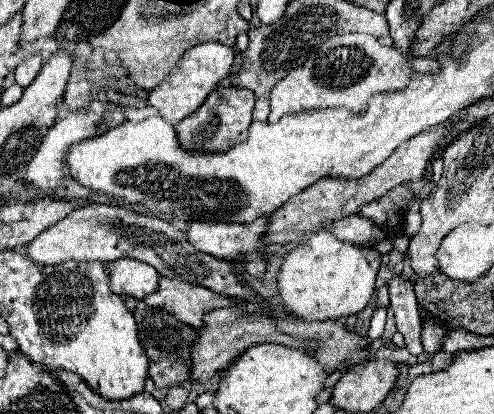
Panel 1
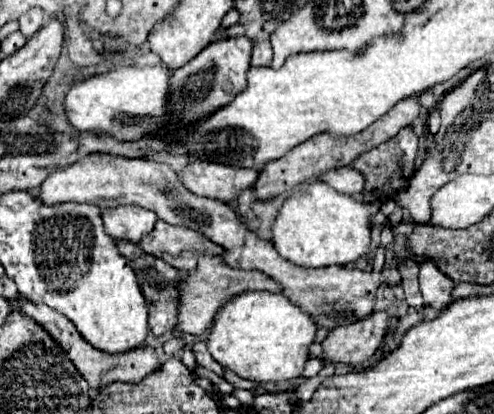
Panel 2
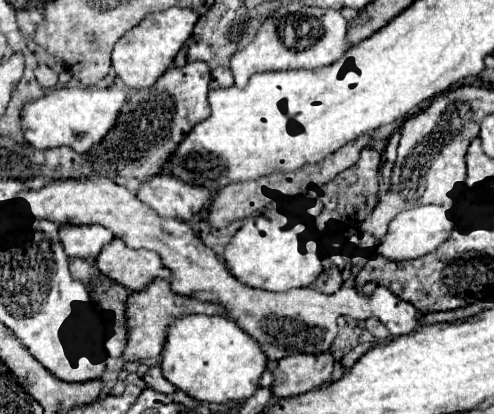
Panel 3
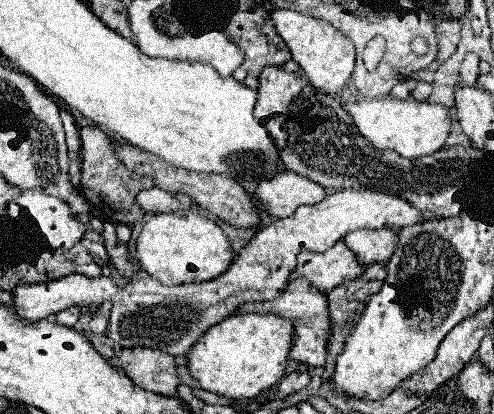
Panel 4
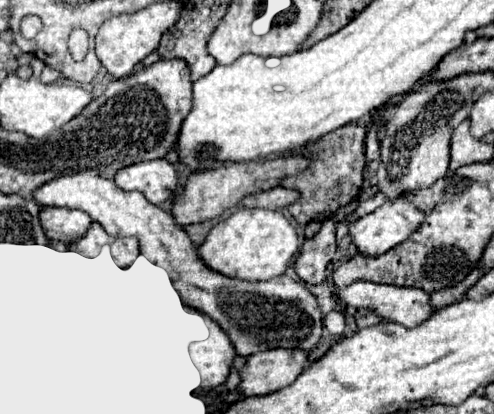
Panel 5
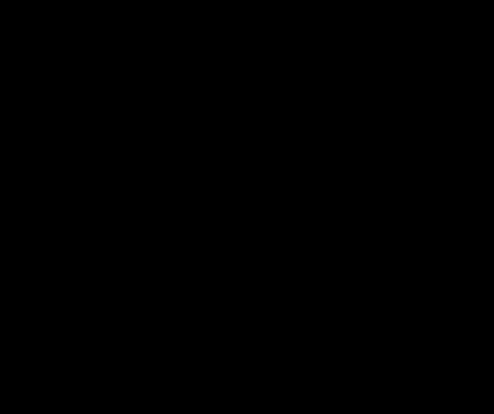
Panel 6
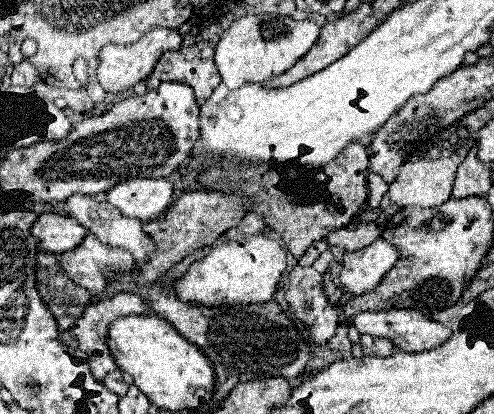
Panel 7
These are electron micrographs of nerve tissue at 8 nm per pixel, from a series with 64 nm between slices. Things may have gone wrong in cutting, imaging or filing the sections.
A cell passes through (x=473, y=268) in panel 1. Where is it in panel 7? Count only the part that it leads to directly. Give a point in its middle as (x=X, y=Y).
(x=362, y=271)

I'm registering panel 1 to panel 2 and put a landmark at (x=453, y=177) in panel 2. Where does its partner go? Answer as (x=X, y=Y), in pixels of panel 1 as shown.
(x=453, y=229)

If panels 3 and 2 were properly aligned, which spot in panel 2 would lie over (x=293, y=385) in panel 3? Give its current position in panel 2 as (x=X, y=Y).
(x=336, y=361)

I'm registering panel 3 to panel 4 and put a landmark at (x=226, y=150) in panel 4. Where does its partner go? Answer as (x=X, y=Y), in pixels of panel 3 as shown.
(x=234, y=154)

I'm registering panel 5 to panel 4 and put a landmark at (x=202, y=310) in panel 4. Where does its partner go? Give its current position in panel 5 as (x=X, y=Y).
(x=231, y=304)

